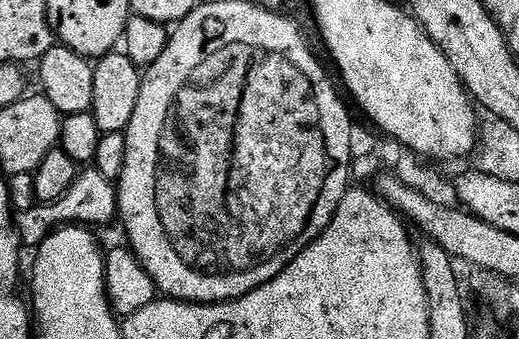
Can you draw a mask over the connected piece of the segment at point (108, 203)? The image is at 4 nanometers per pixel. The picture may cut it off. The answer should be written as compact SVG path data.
M89 165L78 174L62 196L53 202L38 202L37 207L29 207L25 212L16 216L17 230L21 242L26 248L36 249L52 231L66 225L84 225L90 229L98 229L104 223L118 218L117 189L114 180L103 177L96 167Z

